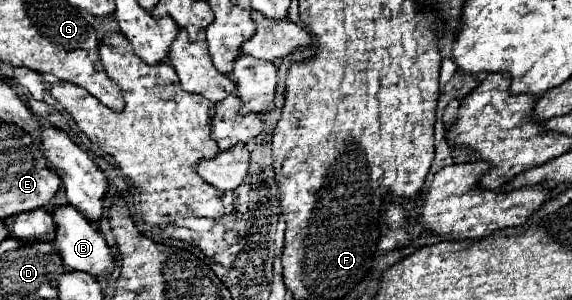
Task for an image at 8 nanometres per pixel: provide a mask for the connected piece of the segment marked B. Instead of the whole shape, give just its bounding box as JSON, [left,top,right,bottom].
[51,204,113,276]

